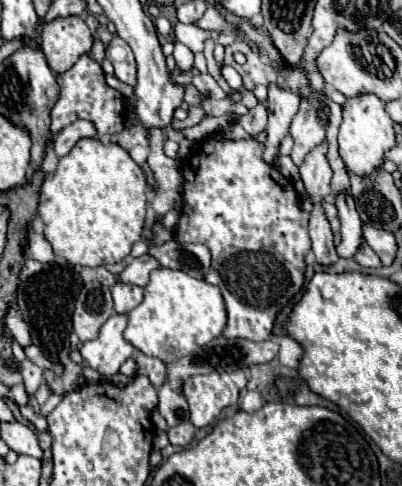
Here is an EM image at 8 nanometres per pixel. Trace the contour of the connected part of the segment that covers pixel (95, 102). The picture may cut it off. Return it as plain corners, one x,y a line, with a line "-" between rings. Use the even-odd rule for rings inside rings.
89,53
81,55
79,61
67,73
57,75
57,83
61,87
61,93
59,93
59,101
51,109
51,131
53,133
59,133
65,125
77,119
91,121
97,129
97,135
95,135
97,139
103,135
113,135
113,133
123,131
123,123
125,123
123,95
105,83
105,73
101,69
101,63
93,61

